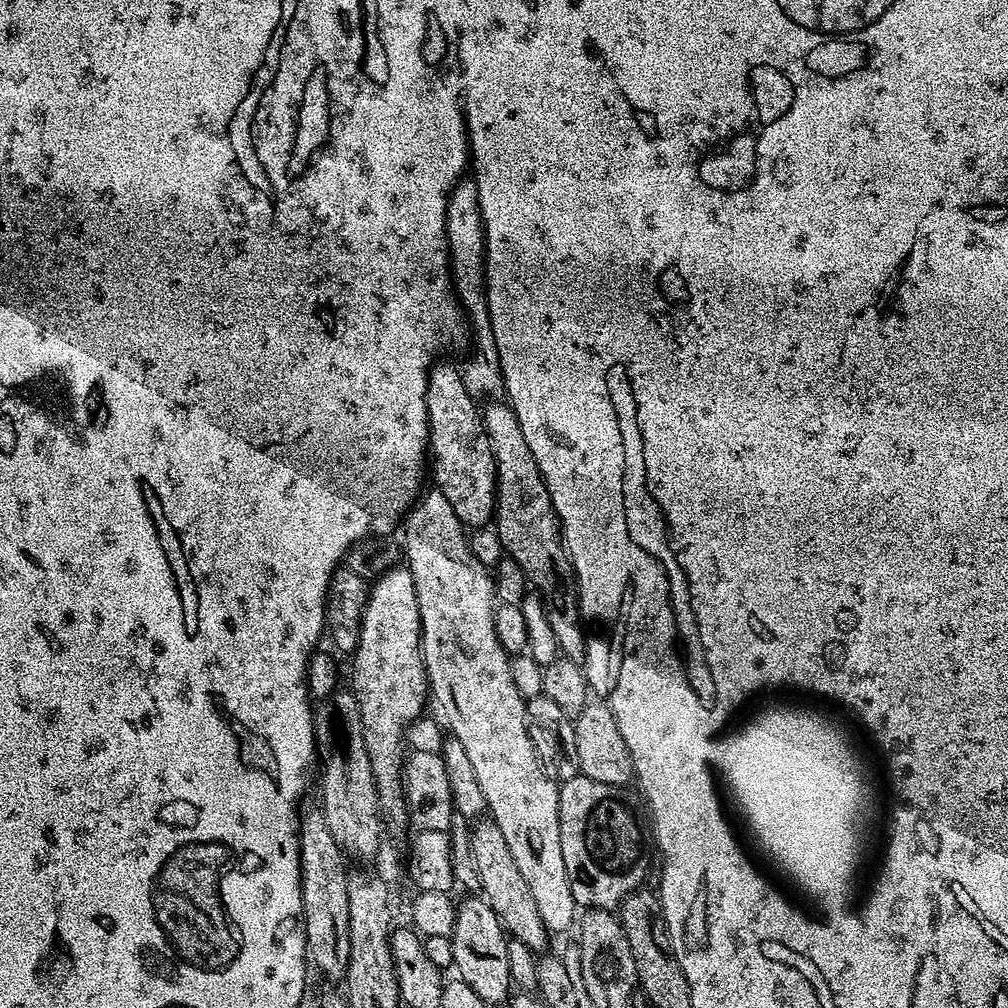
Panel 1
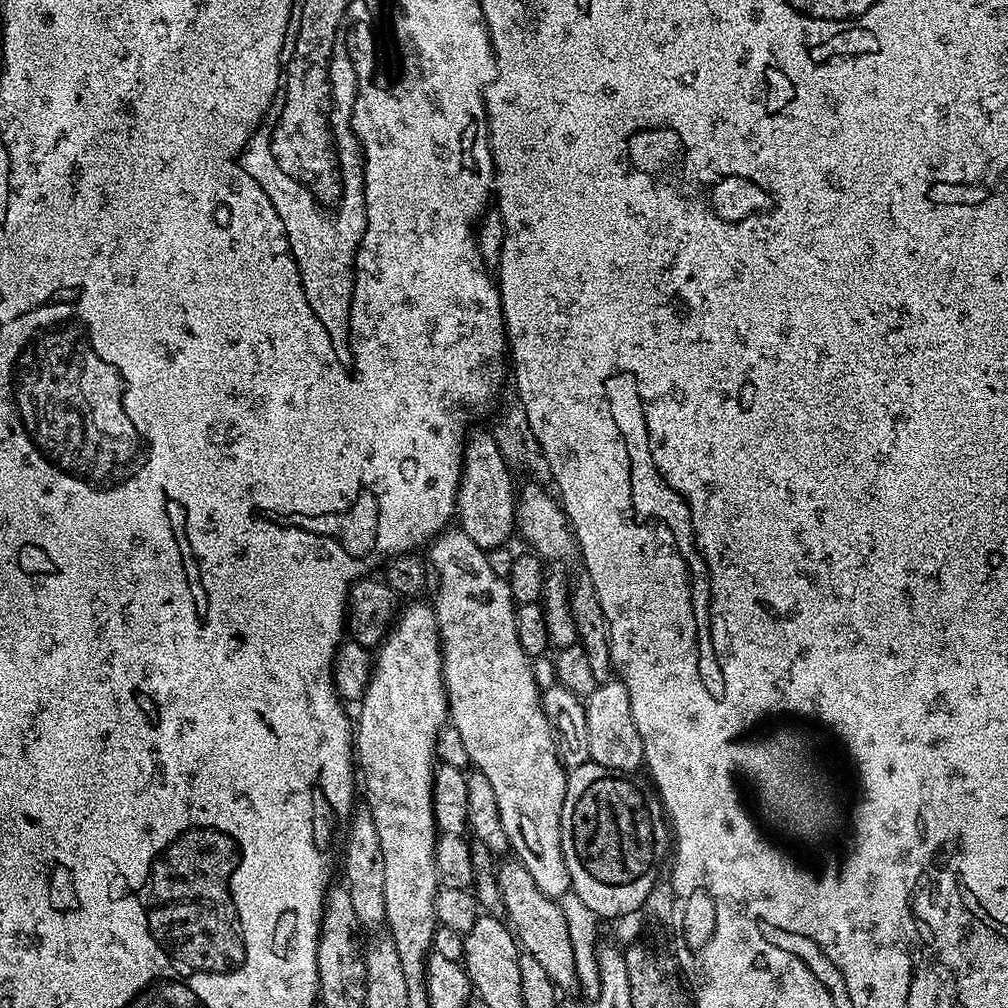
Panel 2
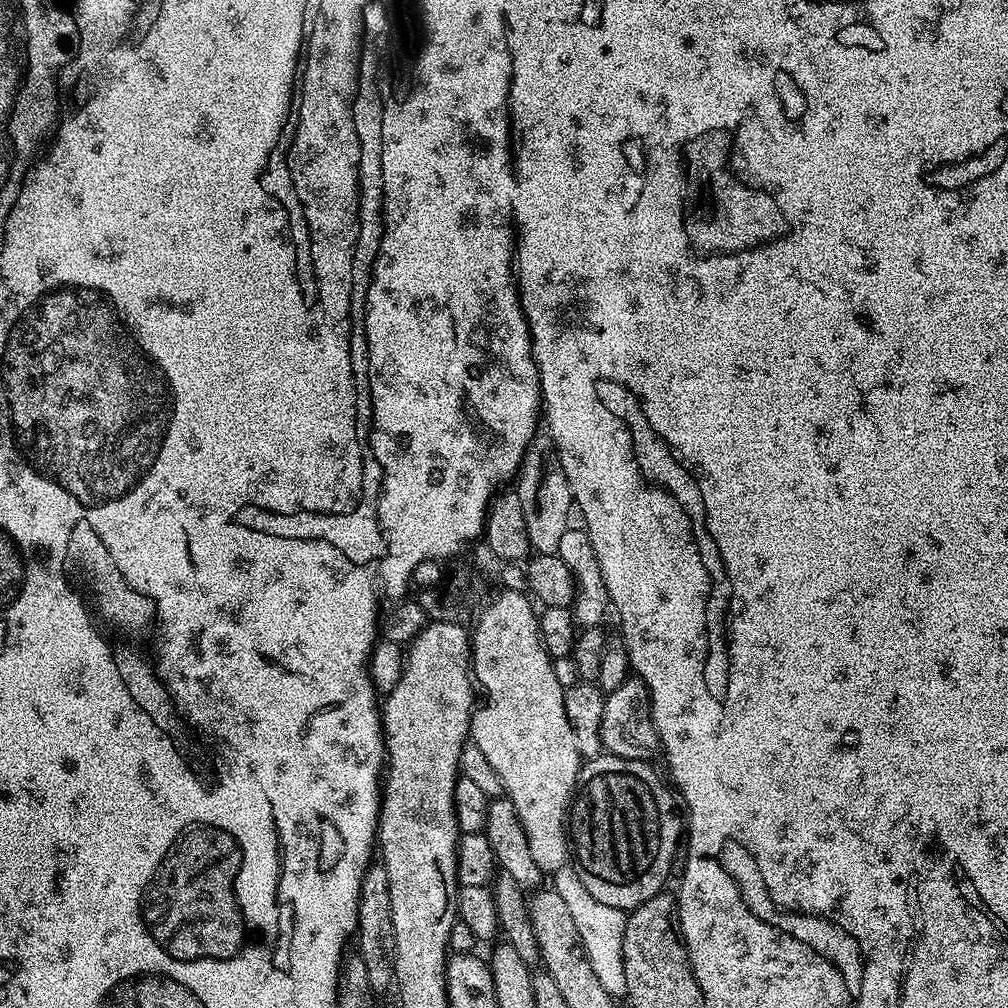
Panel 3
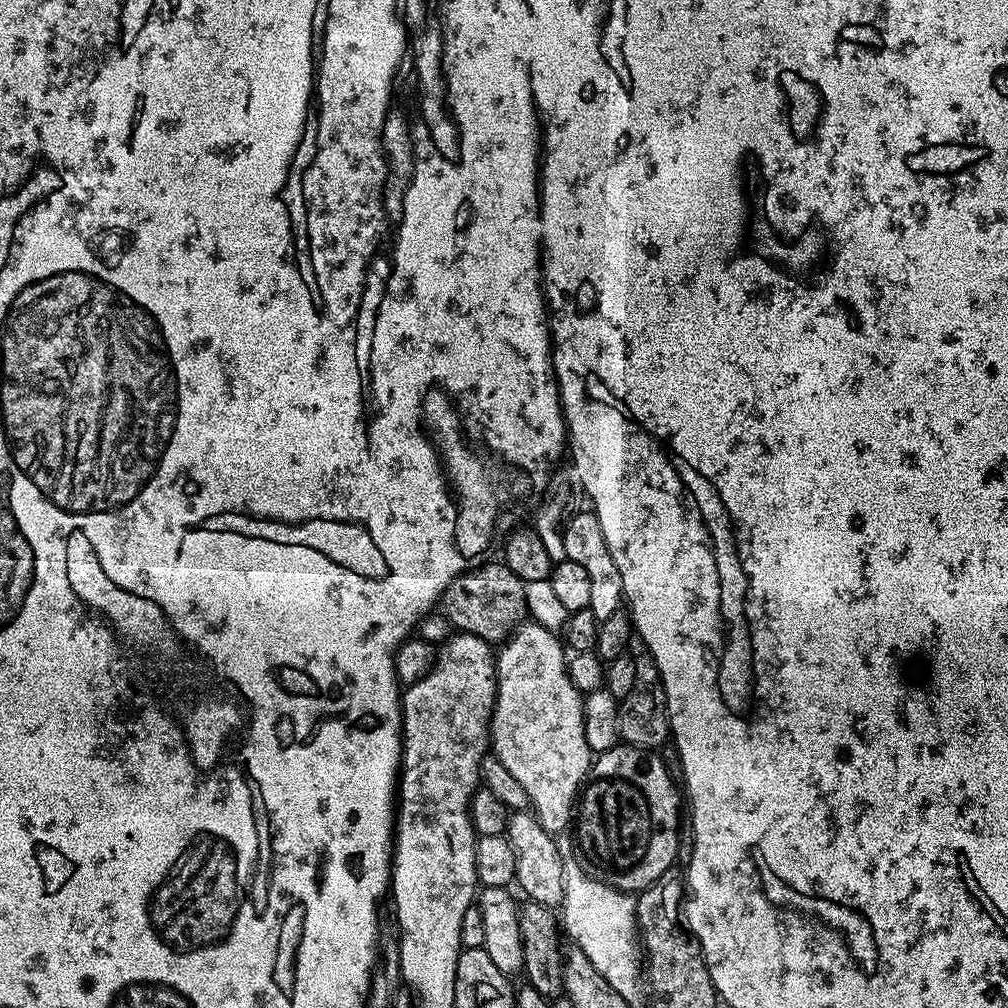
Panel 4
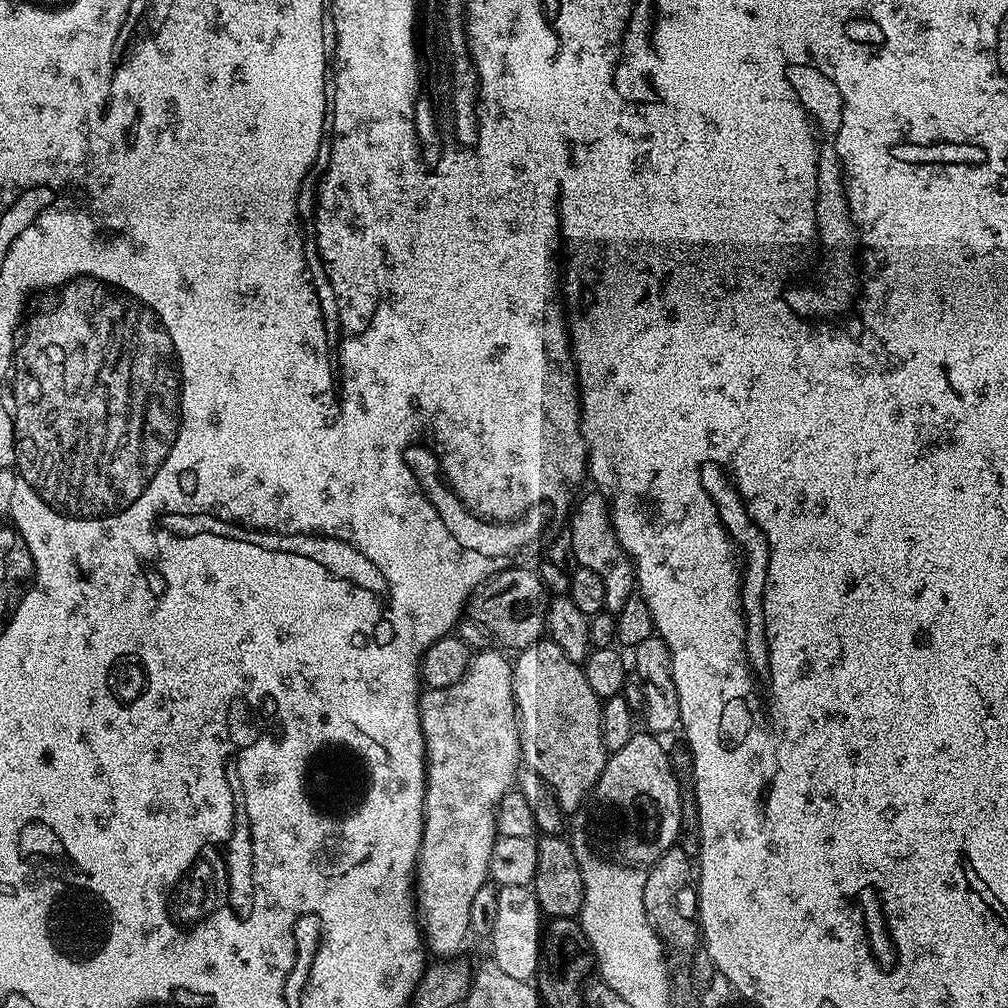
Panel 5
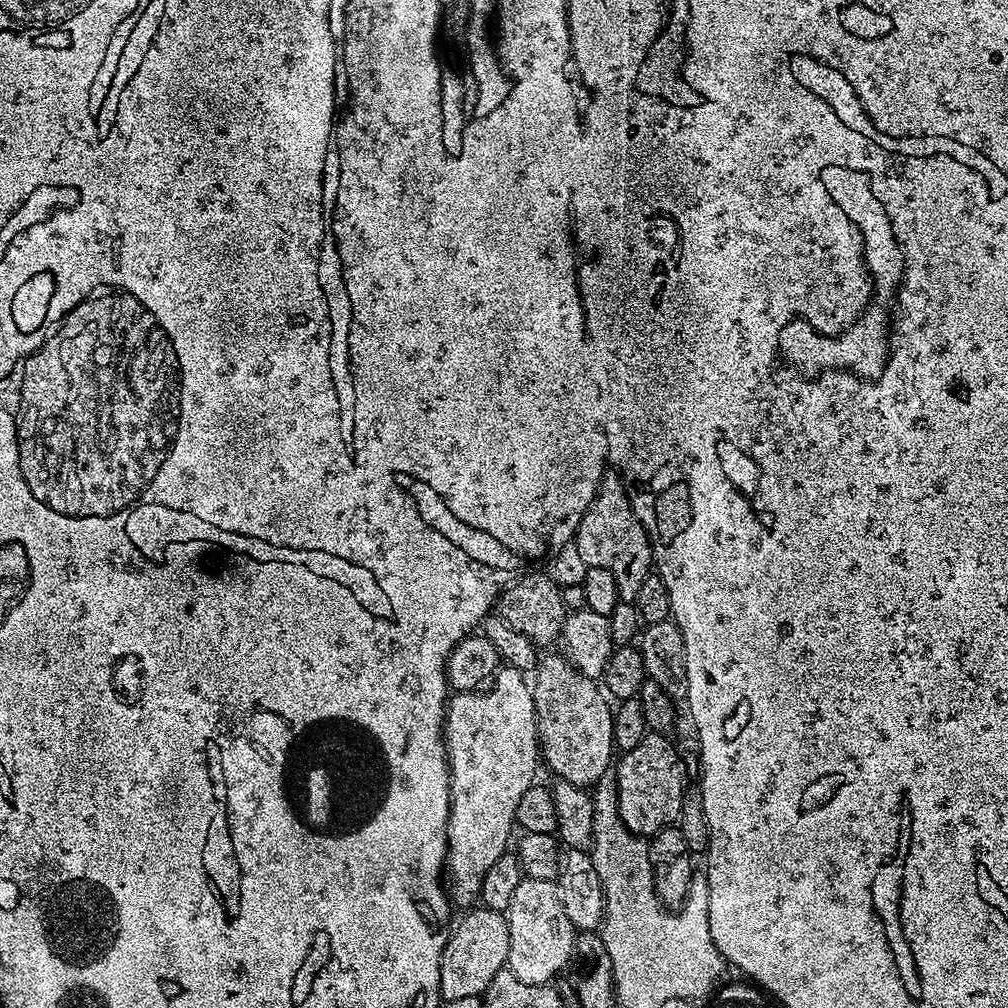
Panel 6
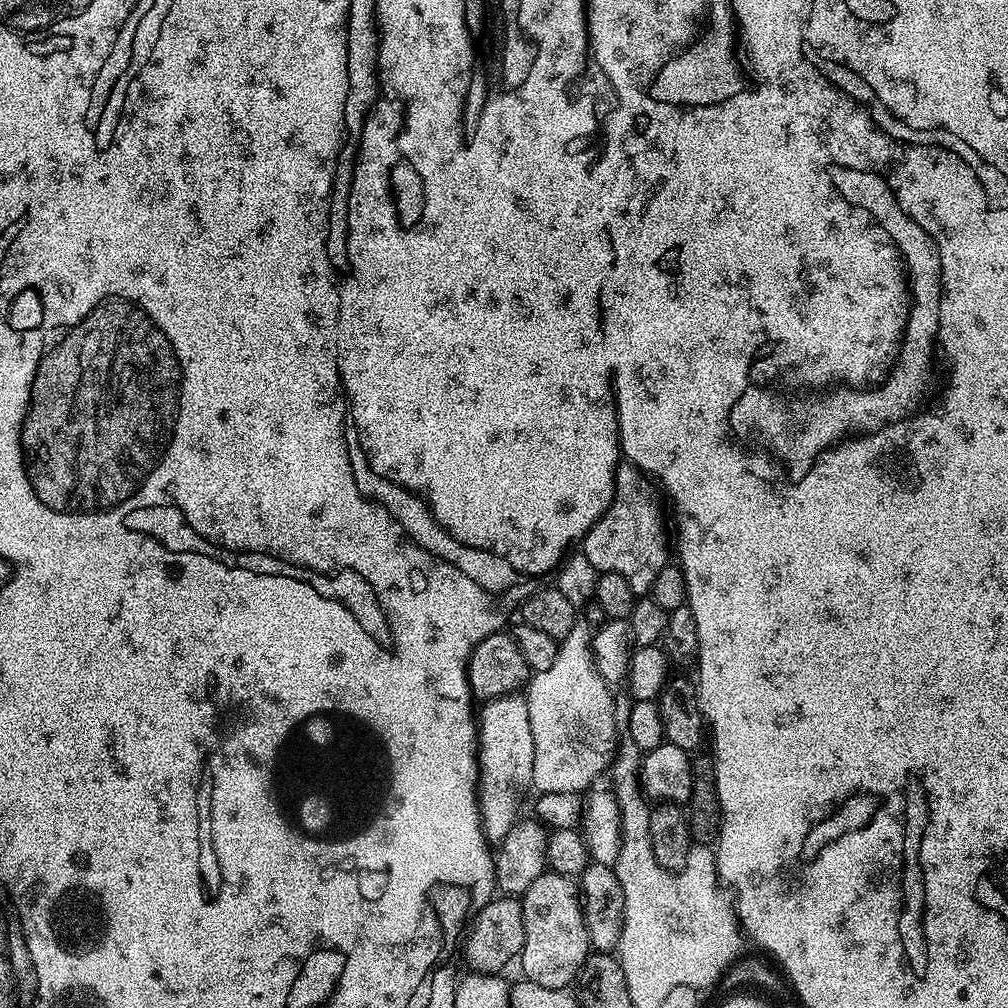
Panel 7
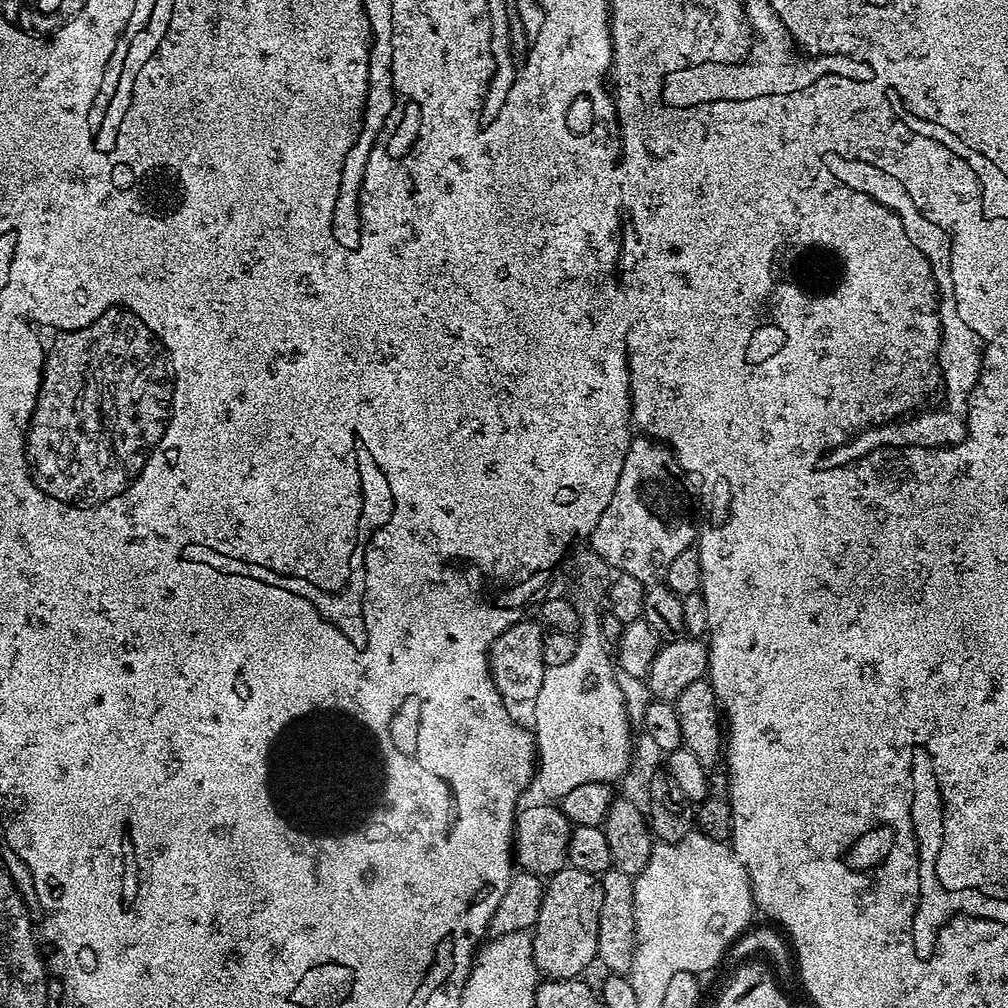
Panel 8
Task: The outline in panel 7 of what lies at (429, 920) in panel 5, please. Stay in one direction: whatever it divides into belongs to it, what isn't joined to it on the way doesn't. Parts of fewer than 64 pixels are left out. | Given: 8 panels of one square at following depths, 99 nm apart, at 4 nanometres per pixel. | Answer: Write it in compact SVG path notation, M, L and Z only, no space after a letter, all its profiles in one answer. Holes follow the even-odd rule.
M523 695L500 696L487 701L481 708L484 709L478 712L480 824L489 841L499 842L516 825L521 815L520 803L532 788L534 734L530 734L528 702Z

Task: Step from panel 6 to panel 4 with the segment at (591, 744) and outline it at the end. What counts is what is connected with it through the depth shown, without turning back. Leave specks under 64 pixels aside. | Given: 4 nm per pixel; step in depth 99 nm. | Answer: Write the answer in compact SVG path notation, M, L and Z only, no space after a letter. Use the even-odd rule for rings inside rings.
M524 622L500 649L490 748L526 790L538 823L557 834L573 823L574 805L594 763L584 729L584 696L570 678L566 648L557 633Z

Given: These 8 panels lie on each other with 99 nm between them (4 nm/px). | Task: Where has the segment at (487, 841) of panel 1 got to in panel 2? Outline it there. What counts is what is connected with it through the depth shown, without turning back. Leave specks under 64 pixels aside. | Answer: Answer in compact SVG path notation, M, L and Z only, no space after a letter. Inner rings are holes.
M509 858L504 865L496 868L496 885L502 894L507 923L521 949L538 958L538 962L542 962L546 974L550 974L561 993L575 993L581 987L581 983L575 966L569 927L560 904L553 897L542 894L530 870L526 870L526 866L522 866L515 858Z

